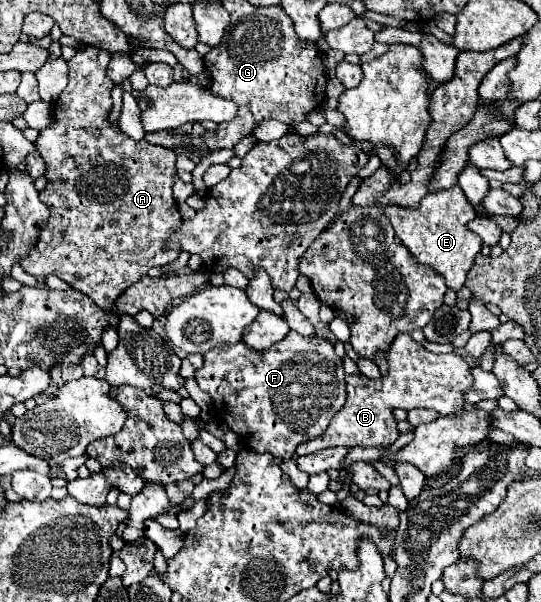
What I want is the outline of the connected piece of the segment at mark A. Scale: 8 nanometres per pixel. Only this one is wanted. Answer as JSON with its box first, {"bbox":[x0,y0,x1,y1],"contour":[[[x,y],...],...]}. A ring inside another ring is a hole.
{"bbox":[20,46,182,310],"contour":[[[86,46],[68,60],[70,82],[54,102],[52,124],[38,134],[36,152],[46,162],[46,190],[40,194],[50,208],[50,218],[42,228],[34,248],[20,260],[22,268],[40,278],[54,274],[72,288],[90,296],[102,310],[114,310],[116,298],[134,282],[138,282],[150,268],[164,266],[178,258],[174,250],[166,250],[168,232],[182,222],[178,204],[172,198],[172,184],[176,176],[176,154],[170,148],[136,142],[122,134],[118,126],[110,126],[108,114],[112,110],[110,92],[114,82],[106,76],[110,52]]]}

